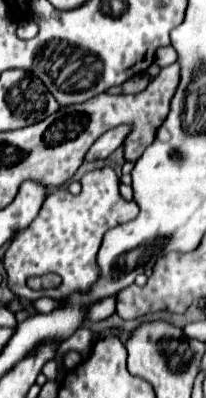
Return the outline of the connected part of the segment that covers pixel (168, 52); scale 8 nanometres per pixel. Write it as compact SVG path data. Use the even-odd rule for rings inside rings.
M170 47L170 49L160 49L160 53L156 53L156 63L160 65L160 67L166 67L166 65L172 65L174 61L176 61L176 51L174 51L174 47Z

